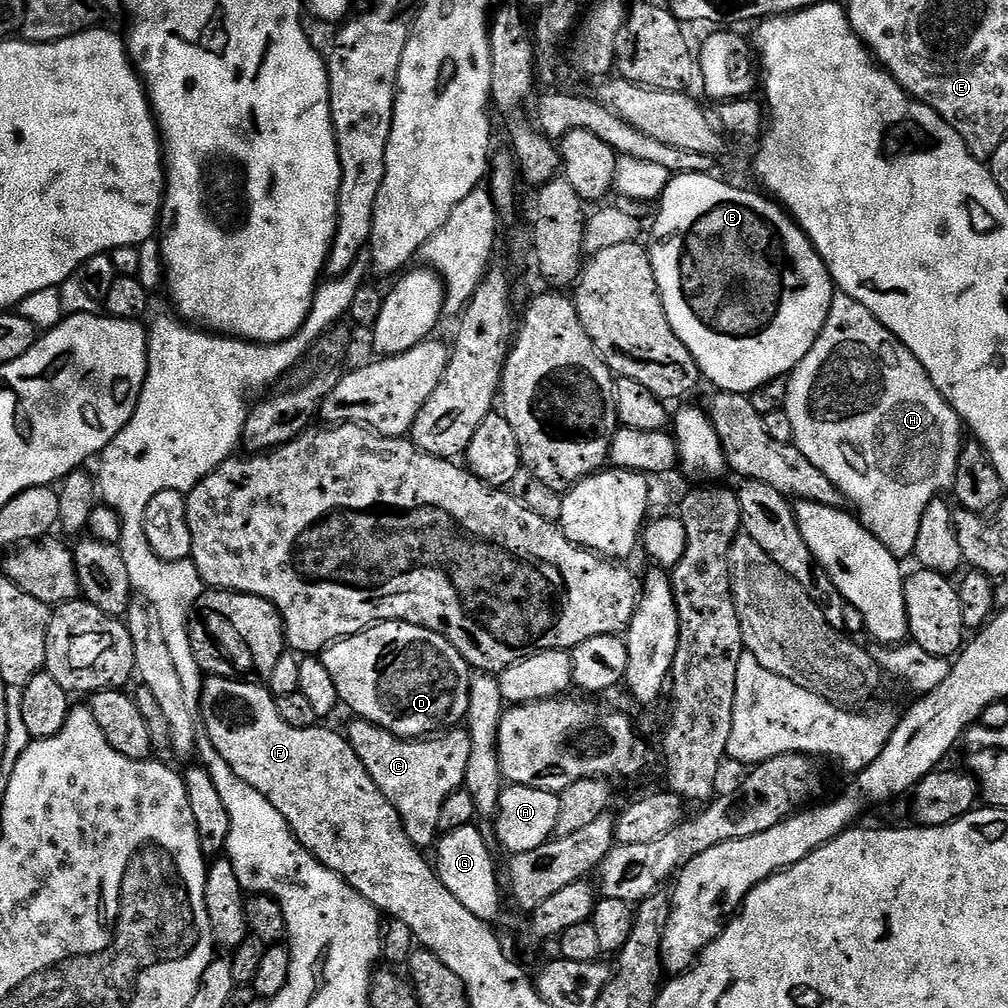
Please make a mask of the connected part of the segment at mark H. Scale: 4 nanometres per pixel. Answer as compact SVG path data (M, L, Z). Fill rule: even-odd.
M837 291L833 295L830 314L814 346L810 346L806 358L802 358L799 366L792 369L787 381L788 393L782 410L789 416L790 426L793 427L792 443L796 445L799 452L806 454L806 458L810 458L810 462L814 462L814 466L818 466L818 470L822 470L822 474L826 474L826 478L830 478L830 482L834 482L834 486L843 494L845 501L857 508L855 511L864 527L870 529L896 557L911 557L916 550L918 526L922 522L922 514L926 512L926 506L930 506L930 502L944 492L947 493L954 482L958 454L962 447L960 415L948 405L938 386L934 386L934 382L928 377L928 371L924 369L922 362L918 362L918 358L910 354L910 350L904 343L890 330L886 330L886 326L882 326L882 322L878 322L878 318L874 318L874 314L870 314L870 310L862 306L862 302L850 298L842 291Z

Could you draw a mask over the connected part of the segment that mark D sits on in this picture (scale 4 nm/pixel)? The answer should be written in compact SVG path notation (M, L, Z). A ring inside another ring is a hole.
M385 620L365 632L359 632L357 636L347 636L329 644L322 653L322 659L330 678L334 678L334 686L338 686L340 704L348 707L353 717L368 720L390 730L395 736L428 738L463 725L468 719L473 669L469 668L466 658L458 654L453 644L434 630L401 620Z

